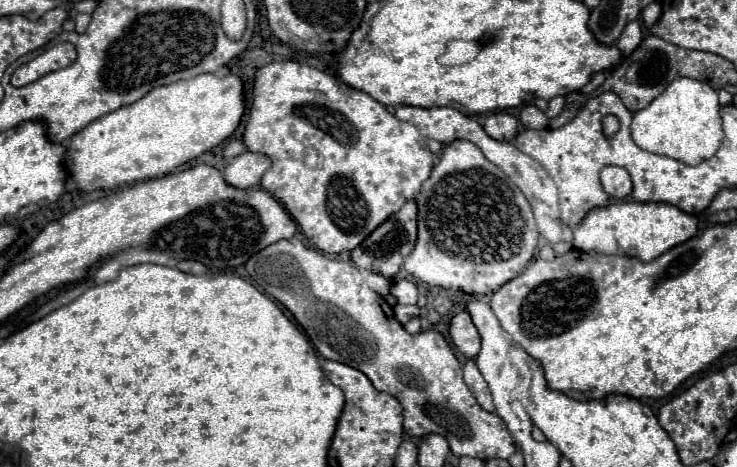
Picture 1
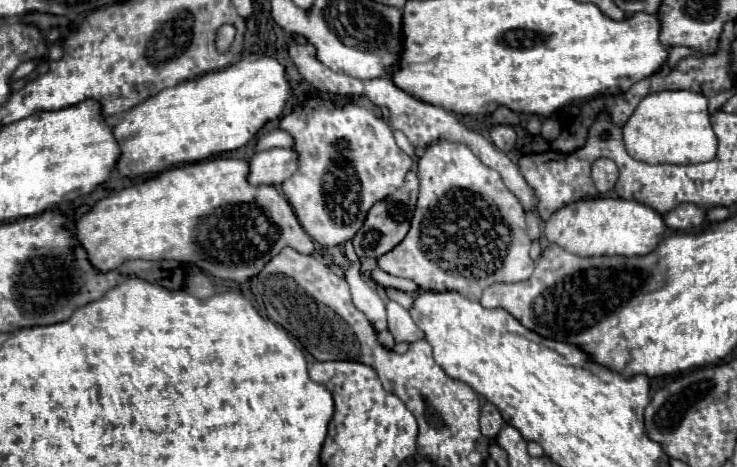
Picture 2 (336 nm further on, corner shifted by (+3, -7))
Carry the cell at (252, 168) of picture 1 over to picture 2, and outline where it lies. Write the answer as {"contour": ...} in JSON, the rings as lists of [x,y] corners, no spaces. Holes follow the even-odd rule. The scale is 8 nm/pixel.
{"contour":[[[293,149],[257,151],[251,159],[249,183],[253,185],[281,185],[297,171],[297,153]]]}

